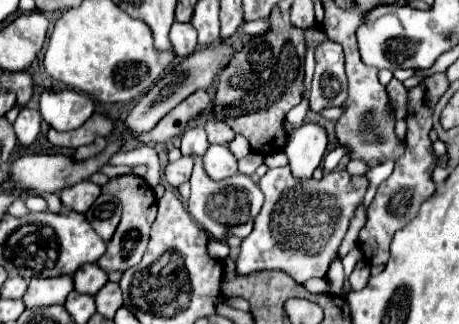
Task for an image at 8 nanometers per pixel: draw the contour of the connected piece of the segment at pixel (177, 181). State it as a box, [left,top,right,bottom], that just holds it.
[164,156,194,188]

